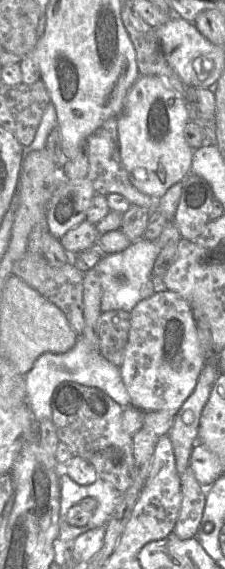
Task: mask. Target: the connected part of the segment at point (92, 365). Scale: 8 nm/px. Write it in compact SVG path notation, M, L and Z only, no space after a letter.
M79 337L75 346L66 353L39 355L24 377L28 403L37 423L47 418L51 419L52 395L56 387L63 382L74 382L98 388L122 408L128 407L131 403L119 367L105 359L98 349L91 347L82 337Z

